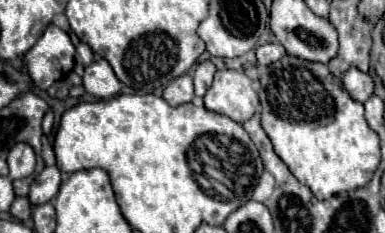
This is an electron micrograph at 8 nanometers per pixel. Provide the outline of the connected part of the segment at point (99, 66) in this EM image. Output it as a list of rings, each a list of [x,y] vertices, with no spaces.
[[[98,58],[90,66],[86,66],[82,80],[84,80],[86,92],[96,98],[112,98],[112,96],[118,96],[122,90],[122,84],[114,76],[114,70],[102,58]]]

